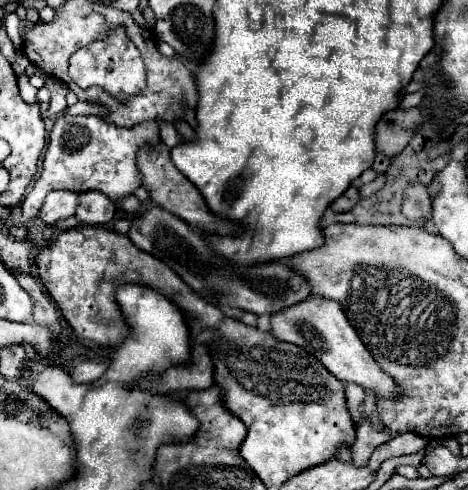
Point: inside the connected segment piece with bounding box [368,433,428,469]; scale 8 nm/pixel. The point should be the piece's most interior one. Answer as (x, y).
(408, 443)

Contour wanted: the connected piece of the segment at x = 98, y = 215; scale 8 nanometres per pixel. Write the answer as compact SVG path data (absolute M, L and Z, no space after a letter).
M100 191L80 193L80 203L76 209L76 219L80 225L104 225L112 221L116 215L116 207L108 197Z

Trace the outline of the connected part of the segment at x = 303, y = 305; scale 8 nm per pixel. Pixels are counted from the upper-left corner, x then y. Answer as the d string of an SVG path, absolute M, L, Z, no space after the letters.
M308 297L278 313L272 313L270 325L272 325L272 335L278 341L294 343L302 349L308 349L308 353L318 357L324 363L324 367L334 373L336 379L368 387L378 397L396 395L396 385L392 377L384 375L384 371L378 369L376 361L372 359L372 355L368 353L368 349L352 329L352 325L348 323L338 301L324 299L324 297Z

